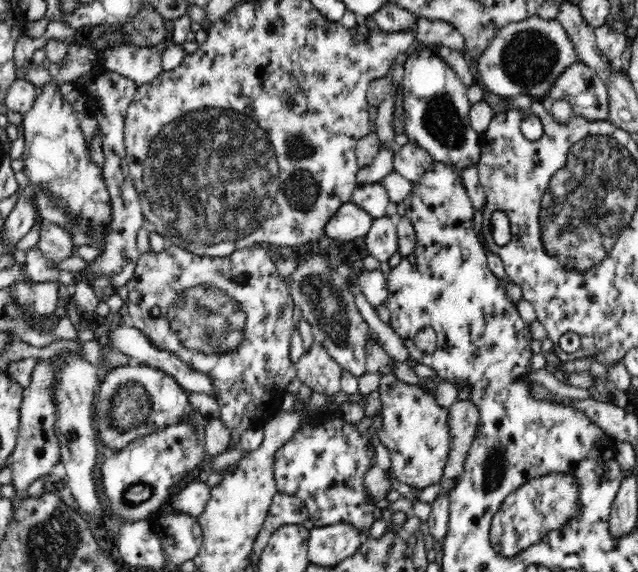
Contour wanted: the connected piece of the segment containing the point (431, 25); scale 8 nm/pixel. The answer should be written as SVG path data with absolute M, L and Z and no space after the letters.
M417 17L415 23L415 40L417 45L446 46L461 52L464 47L464 37L449 23Z

